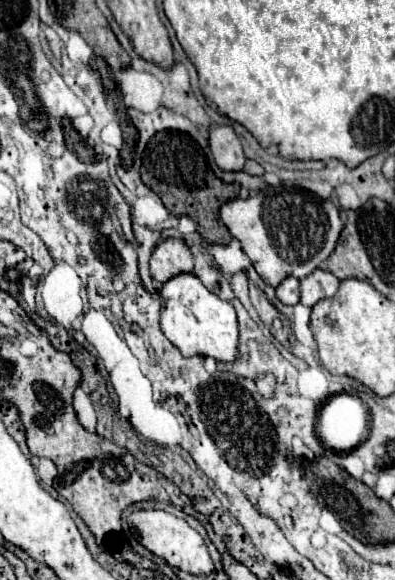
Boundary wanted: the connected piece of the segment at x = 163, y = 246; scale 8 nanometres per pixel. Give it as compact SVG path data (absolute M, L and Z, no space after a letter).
M165 239L155 247L151 255L151 277L157 283L165 283L173 275L191 271L193 271L193 255L183 239Z

